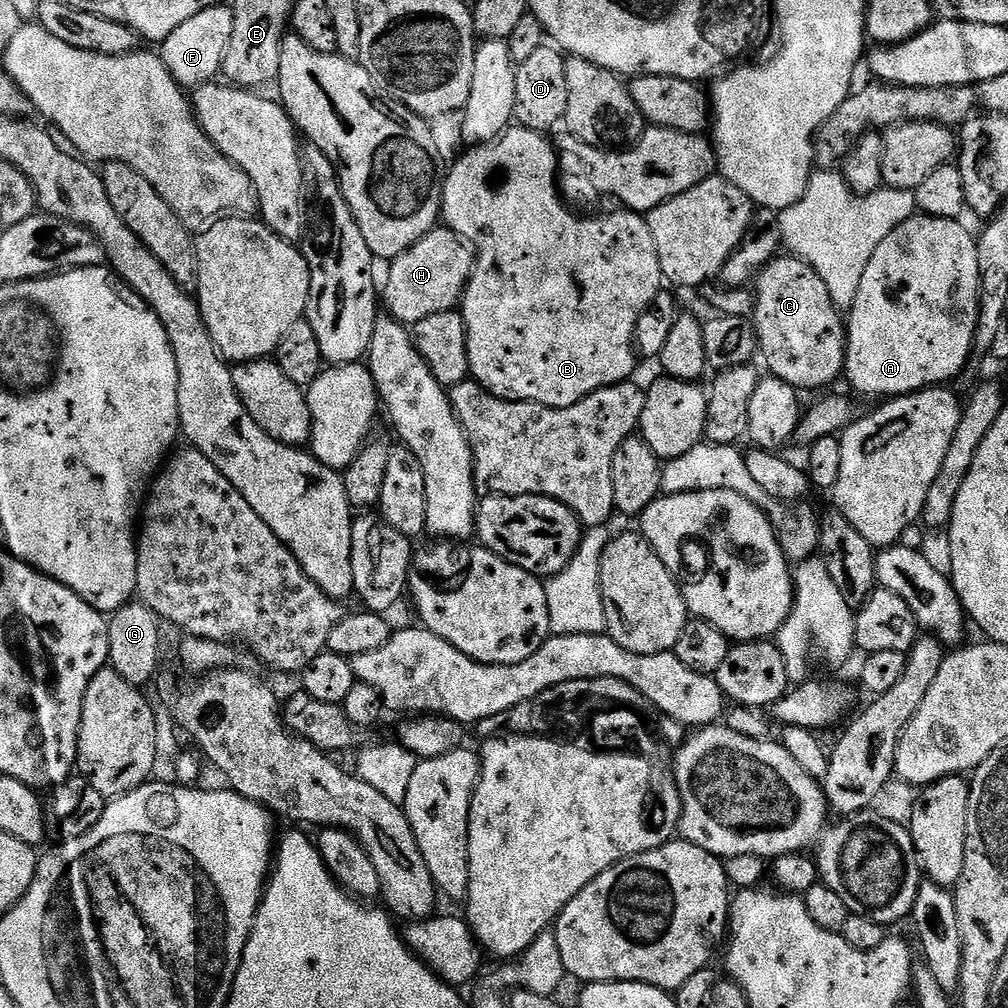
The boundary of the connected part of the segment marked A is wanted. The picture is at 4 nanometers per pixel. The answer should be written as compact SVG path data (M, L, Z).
M917 214L902 222L895 232L882 238L882 246L874 250L874 258L866 266L866 274L862 274L862 282L858 286L858 298L854 298L854 306L846 313L846 347L844 350L843 375L848 376L851 391L857 397L880 396L879 398L895 398L909 396L912 392L920 392L923 388L944 386L952 380L968 364L968 359L974 356L972 343L976 337L976 327L980 317L980 275L978 274L978 250L976 236L963 228L960 220L947 220Z

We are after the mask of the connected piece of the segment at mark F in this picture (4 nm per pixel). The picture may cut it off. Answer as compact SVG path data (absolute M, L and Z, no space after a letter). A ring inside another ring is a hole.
M221 2L218 6L202 10L202 14L194 14L194 18L189 18L187 22L182 22L182 26L178 26L178 30L174 30L174 34L170 34L170 38L159 45L158 55L181 88L195 90L202 84L213 83L221 75L224 59L230 50L230 38L234 38L234 14L227 3Z

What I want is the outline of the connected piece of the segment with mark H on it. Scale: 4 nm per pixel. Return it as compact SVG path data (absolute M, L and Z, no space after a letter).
M437 226L427 232L410 250L387 265L388 277L382 280L382 304L387 315L399 324L411 326L430 318L430 314L453 311L463 301L464 287L472 277L474 252L456 232Z

